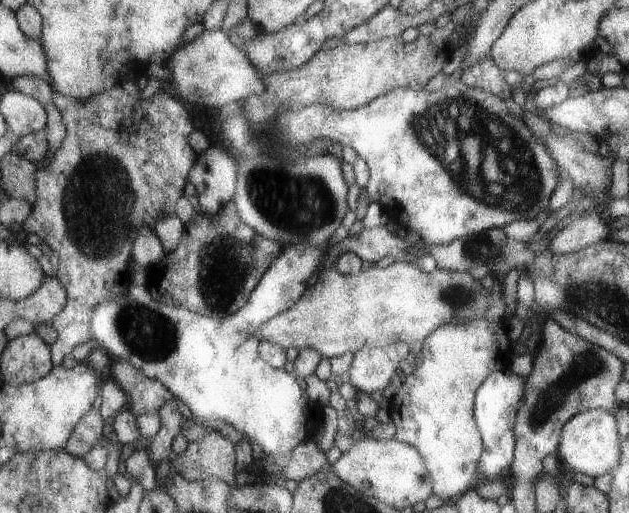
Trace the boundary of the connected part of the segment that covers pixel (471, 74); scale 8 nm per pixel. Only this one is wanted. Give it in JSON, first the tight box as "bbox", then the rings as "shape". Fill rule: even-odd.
{"bbox":[458,56,510,100],"shape":[[[488,56],[483,61],[470,65],[458,79],[466,86],[484,89],[506,100],[510,97],[510,86],[503,81],[503,74],[504,71],[498,68]]]}

